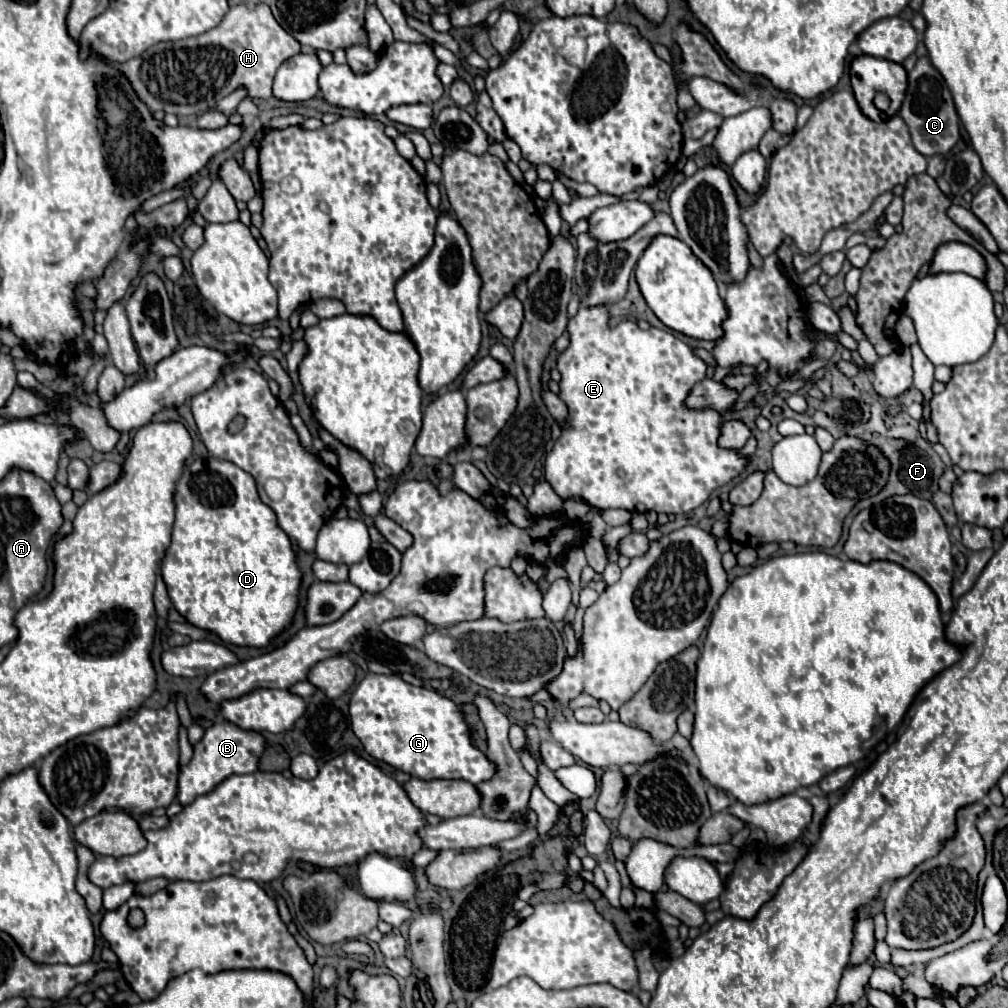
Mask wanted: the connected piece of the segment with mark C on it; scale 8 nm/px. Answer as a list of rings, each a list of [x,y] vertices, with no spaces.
[[[924,56],[916,62],[912,72],[908,72],[908,92],[906,98],[898,110],[902,120],[906,122],[914,148],[924,154],[926,158],[934,154],[946,154],[960,138],[958,128],[958,114],[952,102],[952,94],[942,78],[942,74],[930,64],[930,60]]]

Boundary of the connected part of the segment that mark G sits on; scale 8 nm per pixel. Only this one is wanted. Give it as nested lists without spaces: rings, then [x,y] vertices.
[[[370,672],[350,698],[350,718],[354,734],[372,758],[416,778],[464,778],[480,784],[496,772],[496,766],[470,744],[460,708],[440,692],[406,684],[400,676]]]

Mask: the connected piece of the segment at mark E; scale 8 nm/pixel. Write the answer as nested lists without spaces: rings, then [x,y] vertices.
[[[594,306],[594,308],[580,308],[578,314],[574,318],[570,318],[568,322],[568,332],[570,332],[570,346],[560,354],[558,358],[558,372],[562,374],[562,382],[560,382],[560,398],[566,402],[570,418],[568,418],[568,426],[562,430],[562,436],[556,440],[552,452],[546,456],[546,464],[544,464],[544,478],[546,482],[554,488],[554,492],[560,498],[570,498],[570,496],[580,496],[586,502],[598,506],[598,508],[624,508],[628,512],[666,512],[666,514],[688,514],[694,508],[702,506],[708,496],[722,484],[730,482],[734,476],[738,476],[744,466],[746,466],[746,458],[742,458],[738,452],[734,450],[724,450],[718,448],[718,434],[720,434],[720,414],[712,412],[712,410],[704,410],[704,412],[694,412],[688,410],[684,406],[684,398],[688,396],[688,392],[692,390],[692,386],[704,378],[706,374],[706,364],[692,354],[692,348],[688,344],[684,344],[682,340],[678,340],[674,334],[658,330],[658,328],[650,328],[650,330],[640,330],[636,322],[620,322],[618,326],[610,328],[608,326],[608,308],[606,306]]]

